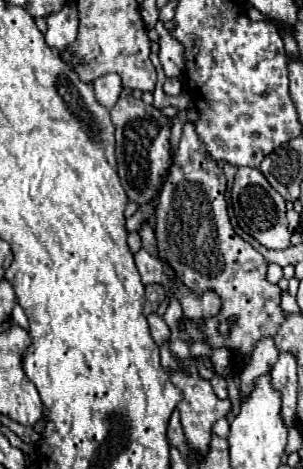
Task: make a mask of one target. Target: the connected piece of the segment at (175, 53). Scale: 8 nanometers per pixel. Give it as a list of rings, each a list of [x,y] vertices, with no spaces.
[[[158,21],[156,23],[156,33],[160,37],[160,51],[158,51],[158,57],[160,57],[160,63],[162,63],[162,69],[166,73],[166,77],[178,77],[184,69],[184,59],[182,59],[182,45],[170,37],[170,33],[166,31],[164,23]]]

